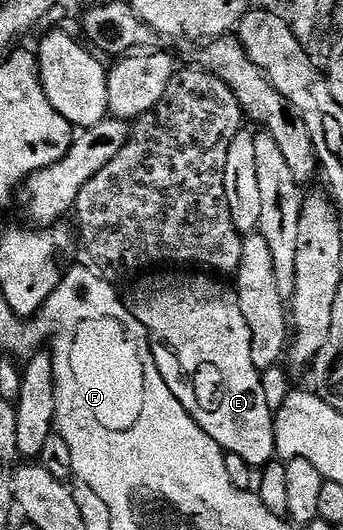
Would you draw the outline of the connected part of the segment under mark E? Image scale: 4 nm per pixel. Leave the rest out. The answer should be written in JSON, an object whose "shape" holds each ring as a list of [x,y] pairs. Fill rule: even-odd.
{"shape":[[[166,270],[162,276],[162,280],[158,280],[153,284],[150,280],[139,279],[134,289],[130,292],[130,300],[128,296],[128,307],[130,313],[137,318],[147,332],[150,333],[151,341],[155,345],[162,347],[162,356],[158,360],[158,369],[164,378],[164,382],[168,382],[168,390],[172,390],[172,394],[176,394],[176,398],[180,402],[180,406],[184,406],[184,410],[188,410],[188,414],[198,425],[205,430],[214,439],[218,445],[222,447],[223,452],[231,452],[240,458],[244,458],[244,462],[248,462],[251,468],[261,470],[275,459],[274,451],[274,412],[272,404],[270,408],[270,400],[266,397],[266,388],[262,385],[264,380],[263,373],[258,371],[258,367],[252,362],[252,330],[248,330],[248,322],[244,319],[244,313],[240,311],[238,305],[238,293],[233,287],[225,288],[221,284],[221,279],[215,278],[210,274],[202,274],[206,276],[177,276],[177,271]]]}

